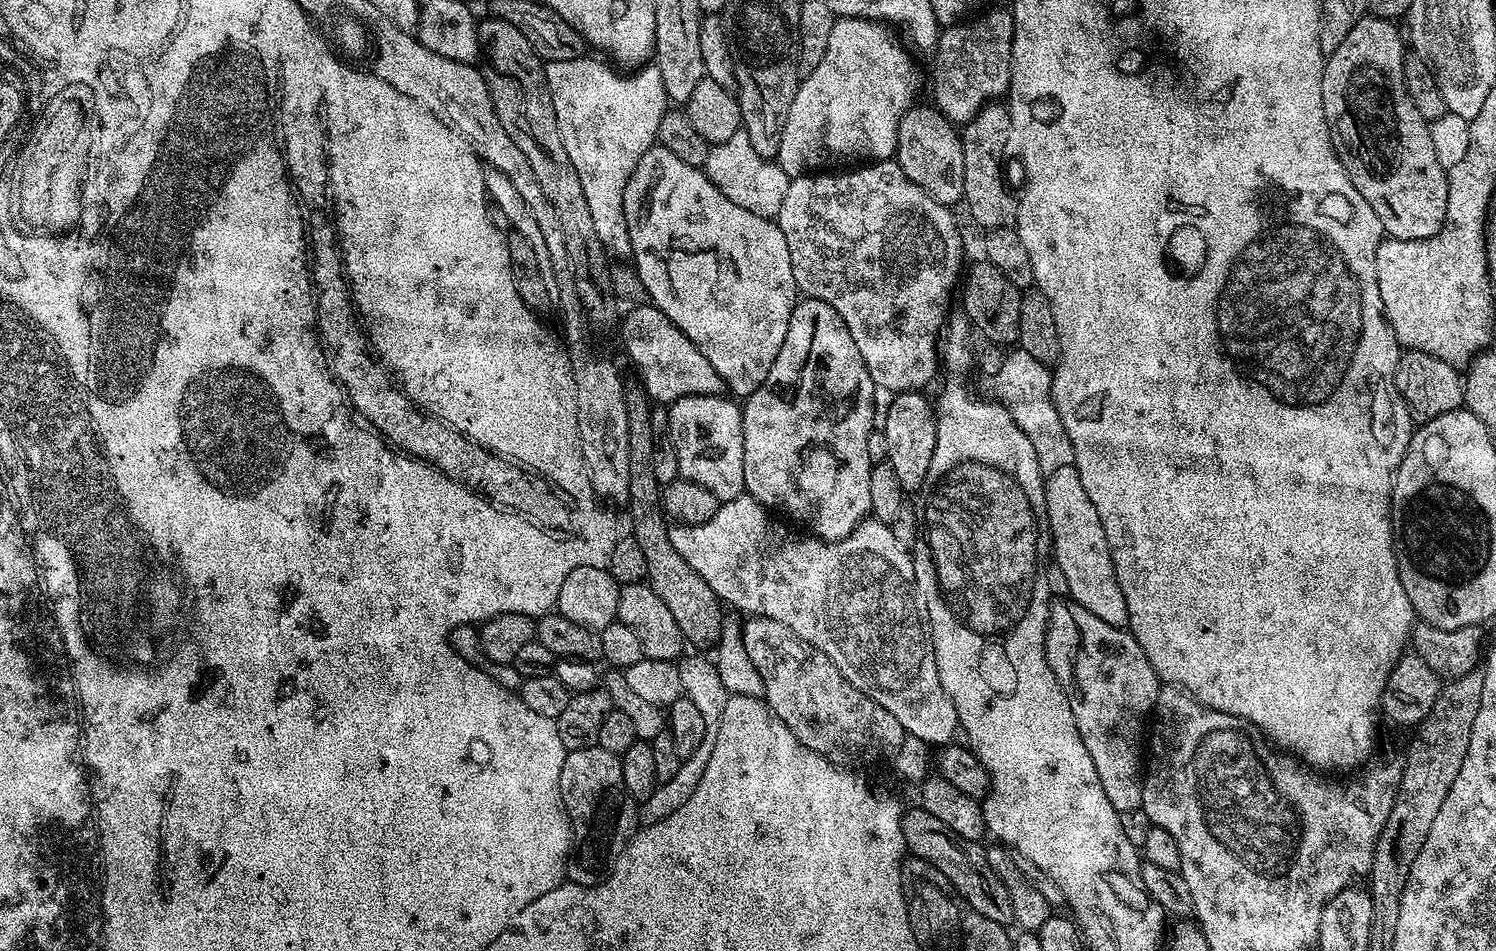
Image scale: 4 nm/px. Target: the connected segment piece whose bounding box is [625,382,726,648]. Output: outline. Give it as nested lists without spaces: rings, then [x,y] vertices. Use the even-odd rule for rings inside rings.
[[[629,383],[625,387],[626,410],[629,412],[629,494],[627,499],[632,502],[632,532],[631,537],[642,546],[646,554],[648,567],[647,583],[652,585],[654,594],[670,606],[670,614],[674,614],[674,622],[682,630],[685,641],[689,645],[697,644],[704,648],[707,644],[715,645],[720,633],[724,631],[726,619],[722,601],[716,597],[714,590],[700,577],[695,570],[678,554],[668,537],[669,523],[662,511],[662,485],[652,473],[652,449],[658,435],[657,429],[652,429],[653,401],[639,383]]]

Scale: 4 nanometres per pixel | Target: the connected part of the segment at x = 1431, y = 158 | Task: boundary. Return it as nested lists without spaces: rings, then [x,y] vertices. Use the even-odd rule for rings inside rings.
[[[1365,14],[1362,19],[1346,34],[1346,39],[1342,41],[1342,46],[1334,50],[1324,61],[1324,73],[1322,74],[1322,102],[1328,115],[1331,127],[1338,137],[1339,143],[1348,147],[1348,156],[1346,167],[1349,176],[1352,177],[1354,186],[1370,202],[1370,206],[1378,214],[1384,224],[1384,231],[1389,237],[1398,240],[1417,240],[1418,238],[1428,238],[1437,236],[1440,228],[1444,225],[1446,210],[1448,209],[1448,169],[1442,166],[1438,158],[1438,150],[1434,148],[1434,142],[1430,136],[1430,124],[1425,120],[1424,115],[1420,113],[1418,106],[1413,102],[1408,93],[1408,86],[1404,81],[1404,58],[1406,55],[1406,40],[1400,37],[1400,32],[1395,28],[1391,19],[1385,18],[1379,14]]]

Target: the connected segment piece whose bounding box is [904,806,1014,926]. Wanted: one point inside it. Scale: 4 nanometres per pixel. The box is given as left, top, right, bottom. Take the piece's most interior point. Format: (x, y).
(965, 862)

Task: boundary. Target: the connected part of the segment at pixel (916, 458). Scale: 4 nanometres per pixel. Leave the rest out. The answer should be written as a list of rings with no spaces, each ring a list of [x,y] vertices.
[[[919,391],[901,392],[888,408],[884,416],[882,431],[889,442],[887,463],[894,466],[894,474],[898,474],[898,482],[902,482],[905,493],[912,494],[929,479],[928,471],[934,458],[936,446],[936,421],[932,416],[932,404]]]

